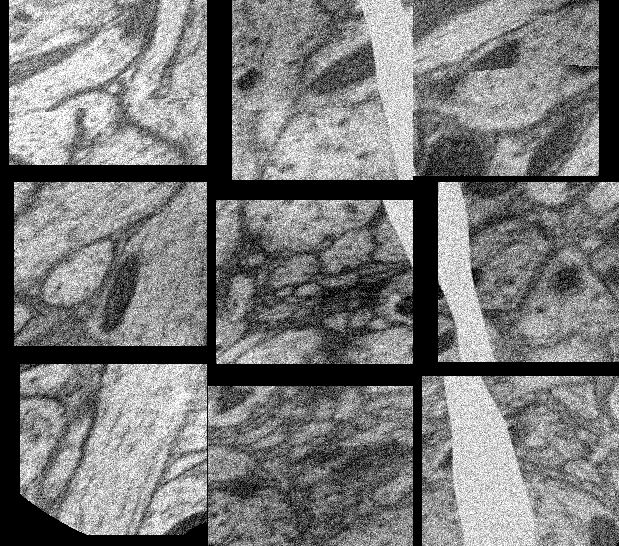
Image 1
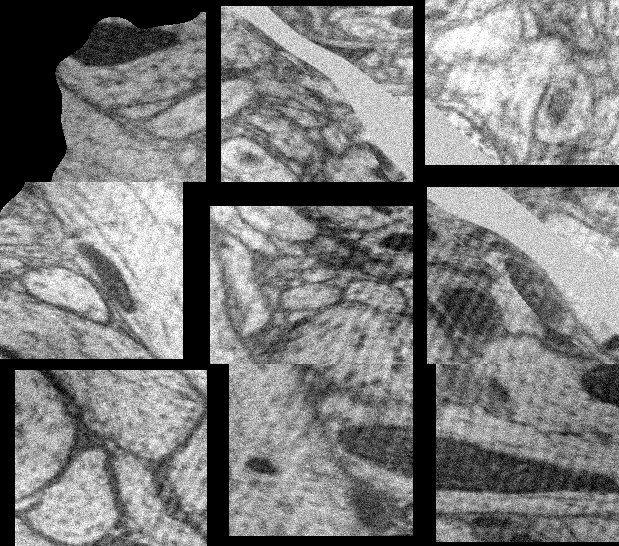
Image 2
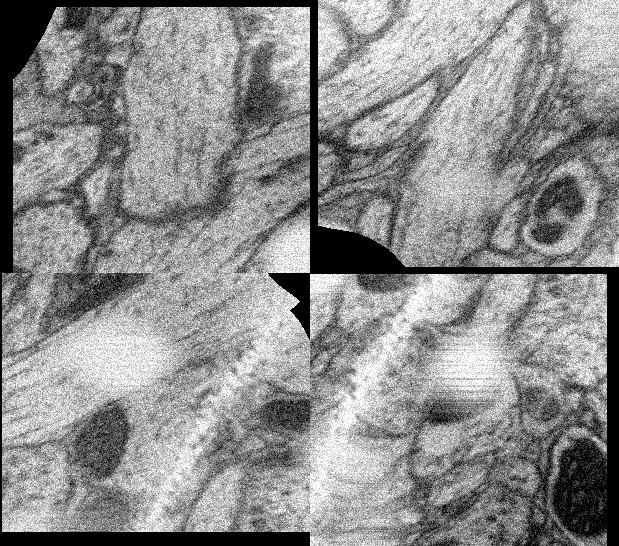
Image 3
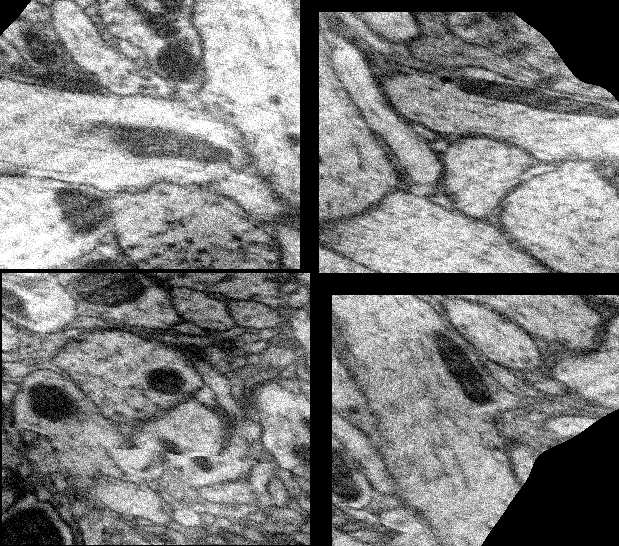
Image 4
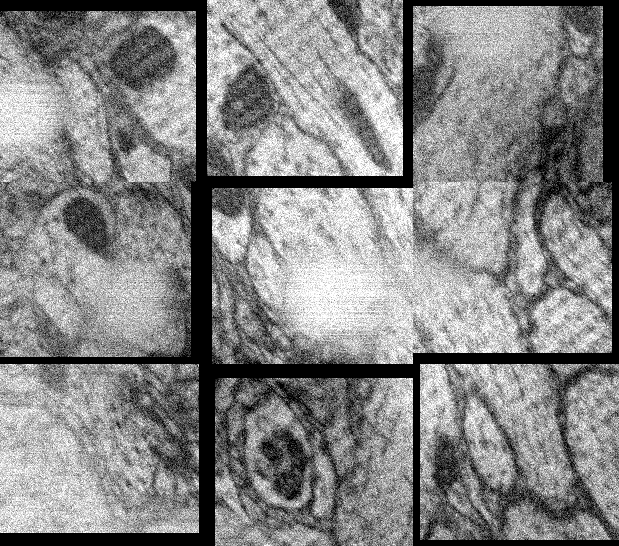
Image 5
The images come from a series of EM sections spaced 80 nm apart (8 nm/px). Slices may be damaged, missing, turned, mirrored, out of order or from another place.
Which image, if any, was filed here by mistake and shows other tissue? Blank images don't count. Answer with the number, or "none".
none

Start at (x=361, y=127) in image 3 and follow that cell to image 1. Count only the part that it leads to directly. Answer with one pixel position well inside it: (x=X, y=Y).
(x=73, y=281)

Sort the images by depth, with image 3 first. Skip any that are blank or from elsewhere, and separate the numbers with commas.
3, 5, 4, 1, 2

